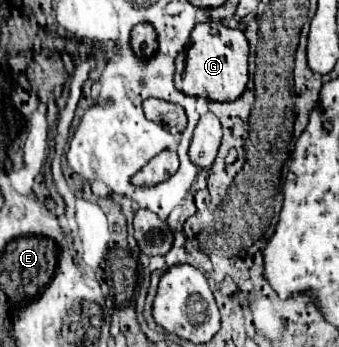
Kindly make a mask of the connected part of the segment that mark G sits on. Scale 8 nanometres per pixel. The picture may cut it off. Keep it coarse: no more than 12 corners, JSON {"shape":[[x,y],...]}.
{"shape":[[200,23],[176,63],[178,91],[234,101],[248,83],[240,29]]}

